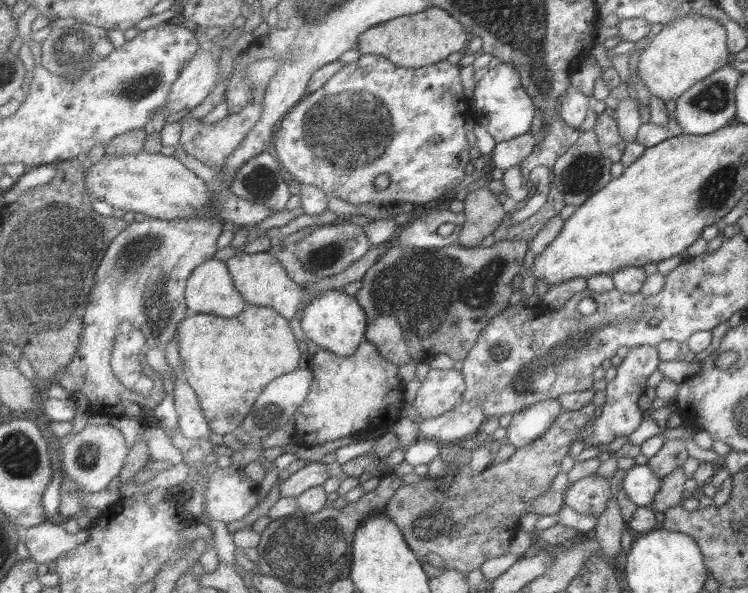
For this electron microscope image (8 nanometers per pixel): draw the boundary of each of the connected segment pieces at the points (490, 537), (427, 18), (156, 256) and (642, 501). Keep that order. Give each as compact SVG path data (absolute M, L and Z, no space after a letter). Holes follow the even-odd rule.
M591 403L577 411L562 412L532 445L519 448L507 462L491 464L477 475L473 475L469 464L451 461L465 449L477 449L478 440L443 444L440 457L447 469L445 486L426 477L425 482L399 488L386 508L388 516L401 528L419 561L427 568L429 577L441 576L451 569L468 574L481 569L488 560L509 553L511 543L521 531L519 520L527 515L527 507L549 488L554 476L560 472L559 462L570 450L581 428L593 418ZM429 552L443 556L447 566L431 565L427 559Z
M429 7L419 14L400 16L367 30L359 38L358 50L363 55L379 53L400 67L423 68L443 62L455 52L464 53L473 37L467 32L447 9Z
M211 189L211 198L213 198L213 213L207 217L189 217L189 219L173 219L166 221L157 217L144 218L143 221L133 221L128 228L121 232L113 242L111 242L105 256L98 268L97 282L91 290L91 300L87 306L85 319L85 330L83 330L83 340L79 344L79 350L73 358L73 362L69 364L67 369L61 372L59 384L65 390L71 393L74 400L77 391L81 391L89 401L89 408L92 413L100 413L103 415L127 416L136 418L143 428L153 427L156 420L155 407L156 401L143 402L140 401L136 394L133 394L131 388L127 388L119 376L116 376L113 370L113 351L115 343L119 337L119 327L123 321L131 321L137 329L141 329L147 336L146 345L152 347L156 344L165 345L173 340L173 336L177 333L178 326L181 321L190 313L186 298L187 285L193 271L207 260L213 258L217 254L218 240L222 235L226 226L226 217L222 214L215 217L215 214L222 212L221 199L215 195L215 191Z
M634 464L626 471L622 480L622 490L627 498L637 506L649 505L655 492L659 490L662 479L659 479L647 464Z

